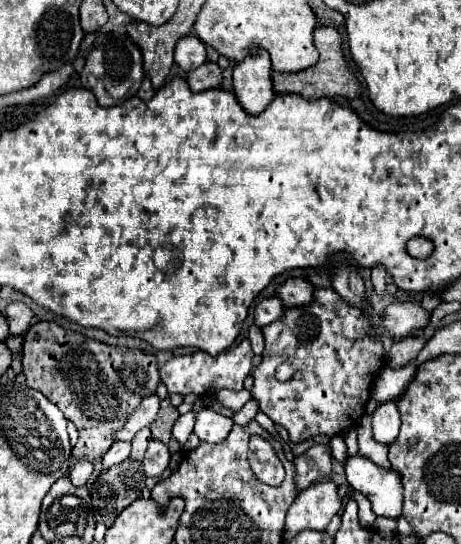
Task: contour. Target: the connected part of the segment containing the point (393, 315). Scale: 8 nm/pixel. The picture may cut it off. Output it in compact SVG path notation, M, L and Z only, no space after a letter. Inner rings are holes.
M405 301L405 303L393 303L385 309L383 317L383 327L377 331L389 331L395 339L407 337L413 329L425 329L427 323L431 321L431 313L427 313L421 303Z

